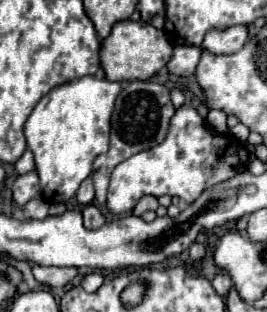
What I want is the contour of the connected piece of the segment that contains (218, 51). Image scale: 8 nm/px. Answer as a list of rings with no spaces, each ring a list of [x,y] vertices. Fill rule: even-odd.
[[[244,25],[228,27],[224,31],[212,29],[206,33],[202,49],[212,51],[212,55],[232,55],[240,51],[240,47],[244,47],[246,41],[248,41],[248,29]]]

